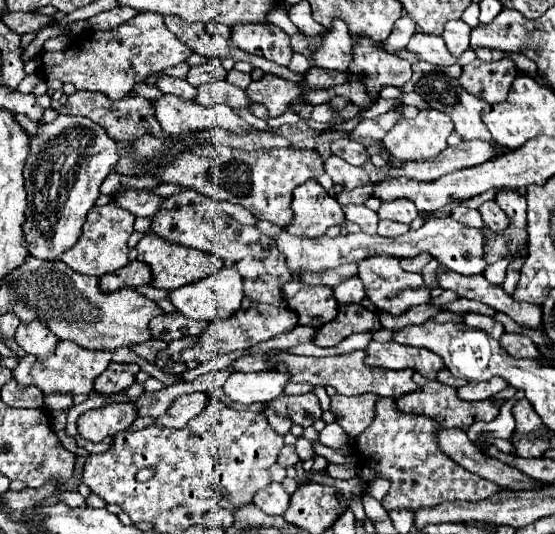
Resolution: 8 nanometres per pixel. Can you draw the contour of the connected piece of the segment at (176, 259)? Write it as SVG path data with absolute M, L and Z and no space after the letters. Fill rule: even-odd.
M146 233L144 239L136 245L136 251L138 251L138 261L146 263L152 271L152 287L162 287L168 291L194 283L194 281L200 281L200 279L216 273L222 267L220 259L216 259L216 255L202 253L198 249L190 249L190 247L182 247L182 245L172 245L154 233Z

